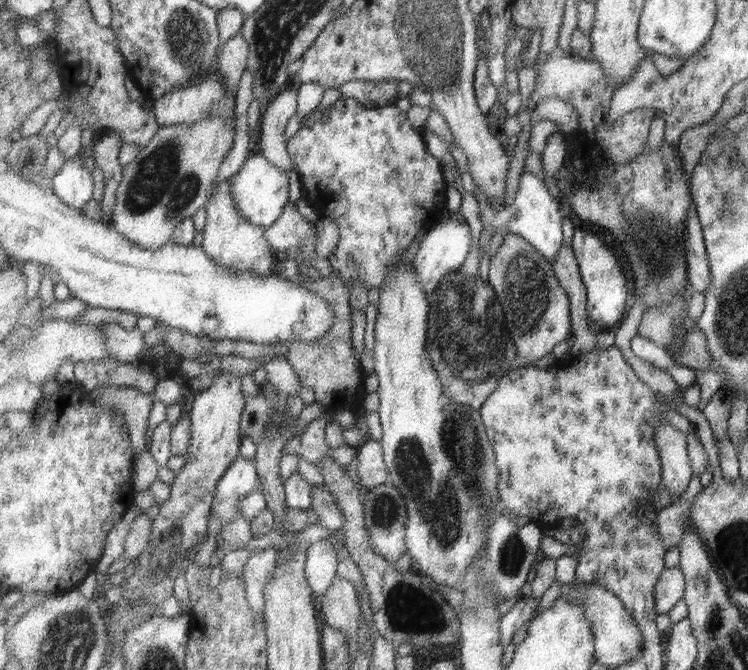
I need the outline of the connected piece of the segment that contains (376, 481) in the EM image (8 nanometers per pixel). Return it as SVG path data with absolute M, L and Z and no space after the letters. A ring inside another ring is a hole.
M370 439L357 449L357 455L359 456L361 482L364 486L372 489L391 481L389 468L385 462L383 444L380 441Z

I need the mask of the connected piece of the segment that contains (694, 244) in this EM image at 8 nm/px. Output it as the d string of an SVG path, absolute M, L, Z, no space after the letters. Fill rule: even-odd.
M695 202L689 207L685 229L687 229L689 288L692 292L706 294L712 282L711 266L704 242L704 231Z

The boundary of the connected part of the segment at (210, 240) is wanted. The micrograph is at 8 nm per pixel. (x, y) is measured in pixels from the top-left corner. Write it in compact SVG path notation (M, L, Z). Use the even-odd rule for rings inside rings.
M230 179L221 182L205 208L207 216L202 247L217 265L225 269L232 269L233 272L261 272L261 275L267 277L277 271L279 254L267 241L266 229L253 225L237 208L232 186Z

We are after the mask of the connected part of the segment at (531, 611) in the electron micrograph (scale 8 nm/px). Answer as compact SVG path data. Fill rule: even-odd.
M532 595L522 596L513 608L502 616L501 642L503 645L513 642L513 637L519 629L523 629L525 623L531 624L531 621L537 617L539 605L541 605L541 598L533 598Z

